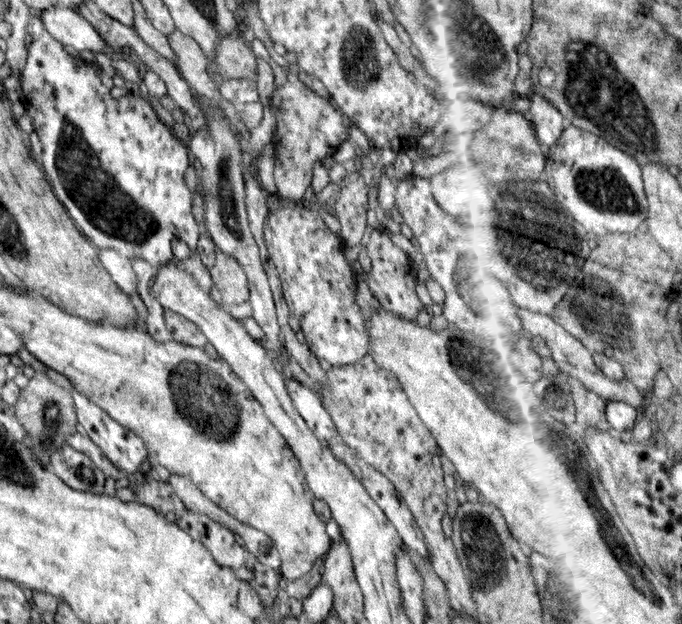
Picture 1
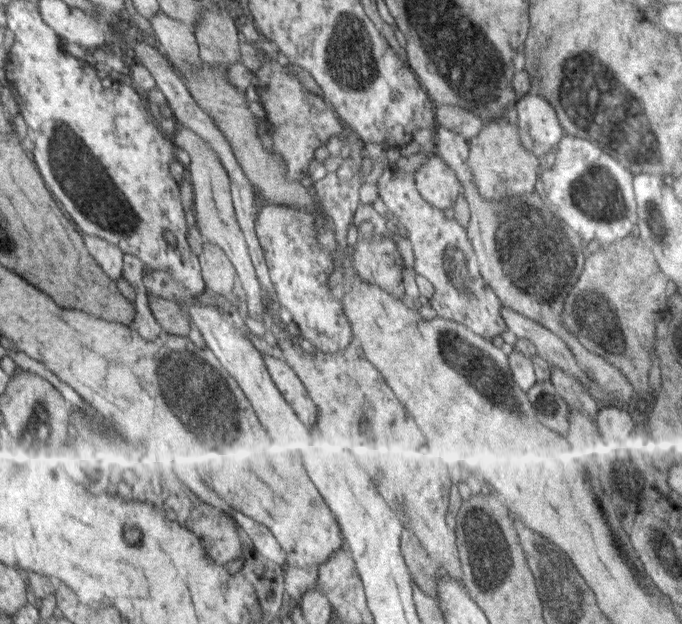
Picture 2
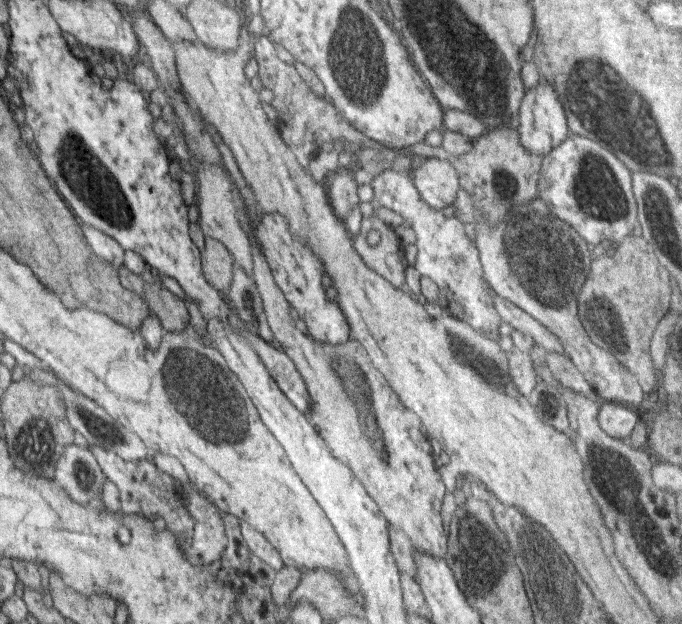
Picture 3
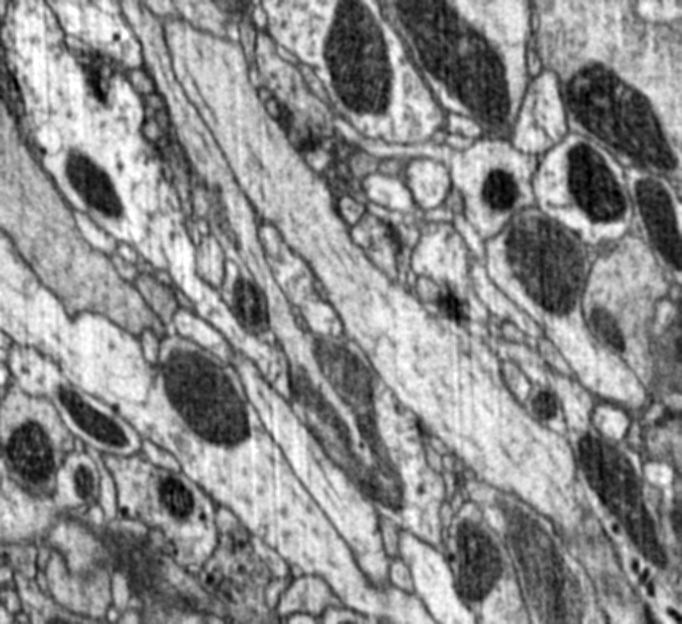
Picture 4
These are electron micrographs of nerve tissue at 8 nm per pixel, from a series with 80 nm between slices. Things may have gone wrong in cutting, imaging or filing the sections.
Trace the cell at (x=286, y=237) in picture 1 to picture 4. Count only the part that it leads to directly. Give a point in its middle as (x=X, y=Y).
(x=291, y=273)

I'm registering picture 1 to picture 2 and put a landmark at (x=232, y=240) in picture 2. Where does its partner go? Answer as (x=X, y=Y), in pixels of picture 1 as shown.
(x=240, y=247)

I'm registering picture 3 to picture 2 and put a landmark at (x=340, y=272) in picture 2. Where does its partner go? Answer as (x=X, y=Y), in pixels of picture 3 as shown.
(x=346, y=272)

